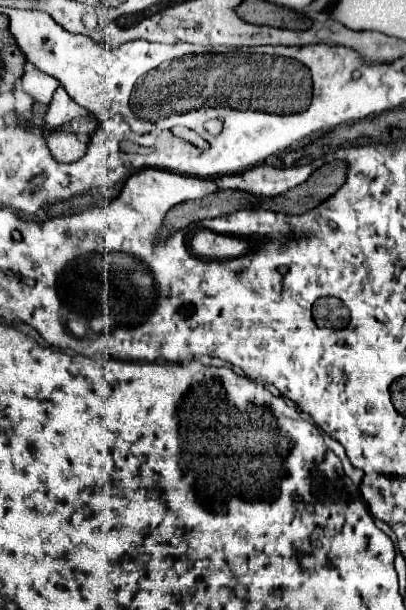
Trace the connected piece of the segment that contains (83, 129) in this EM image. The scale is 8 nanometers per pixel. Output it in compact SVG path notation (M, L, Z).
M87 116L87 118L75 118L71 124L63 124L61 126L65 132L73 132L73 134L87 134L91 136L97 128L97 118L95 116Z

